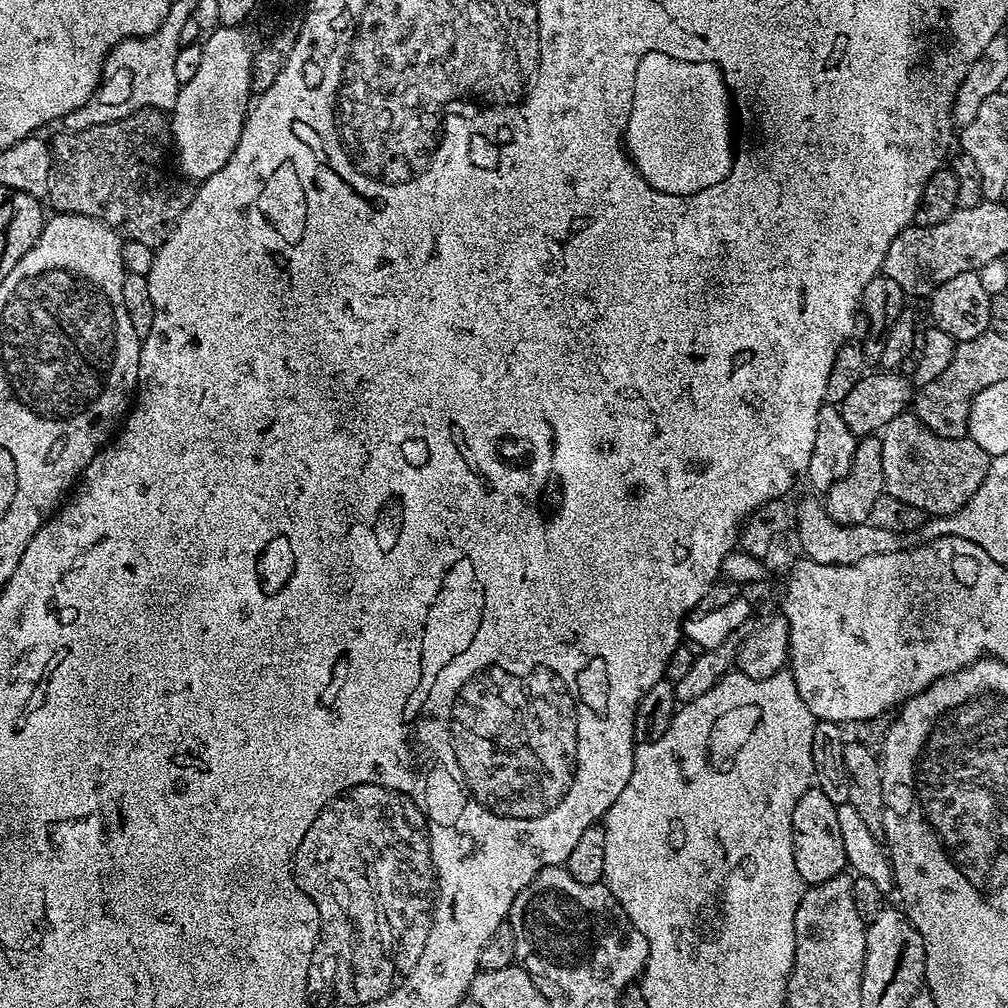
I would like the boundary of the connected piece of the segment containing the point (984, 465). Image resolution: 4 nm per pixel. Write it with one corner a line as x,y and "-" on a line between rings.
911,411
898,414
898,418
890,418
888,425
879,433
879,438
882,442
882,474
884,475
885,493
894,498
902,498
902,502
910,502
910,506
918,506
932,518
937,516
949,516
951,512
956,512
962,506
966,506
966,502
976,493
978,486
982,486
982,482
988,473
990,457
986,454
986,450
982,450
982,446
978,446
978,442
974,442
967,438
963,440
959,440
958,438
942,438
938,434
931,432
930,429
928,429
928,427
926,427

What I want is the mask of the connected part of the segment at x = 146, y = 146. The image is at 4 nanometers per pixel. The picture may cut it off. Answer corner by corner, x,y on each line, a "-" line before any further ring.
144,108
141,112
130,114
121,120
115,120
109,124
99,124
98,126
90,126
86,130
78,130
77,132
59,133
60,137
55,141
51,141
52,149
52,177
50,178
50,186
46,197
47,203
52,203
51,211
56,214
74,214
75,216
85,216
86,218
94,218
101,220
104,224
109,224
113,230
119,230
128,240
137,240
145,243
146,246
153,250
160,248
166,242
166,238
174,230
174,226
180,220
180,216
186,210
186,206
192,201
192,193
194,191
191,183
185,182
183,179
171,180
168,172
164,169
164,159
169,159
170,149
173,147
172,142
172,126
169,117
163,111
155,108

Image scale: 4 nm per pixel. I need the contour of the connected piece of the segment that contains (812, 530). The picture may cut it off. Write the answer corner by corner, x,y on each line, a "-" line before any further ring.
815,495
808,496
794,508
794,532
800,539
800,548
805,557
819,564
856,564
862,558
874,554
890,554
905,547
905,537
890,530
878,530
873,524
839,524
830,518
823,503

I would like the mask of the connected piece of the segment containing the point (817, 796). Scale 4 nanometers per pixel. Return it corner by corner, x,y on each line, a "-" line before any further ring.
810,787
802,798
798,798
798,806
794,806
792,815
792,849
794,850
794,866
803,878
805,885
826,882
830,878
841,875
848,868
846,846
842,846
842,830
838,827
837,805
822,794
818,787

